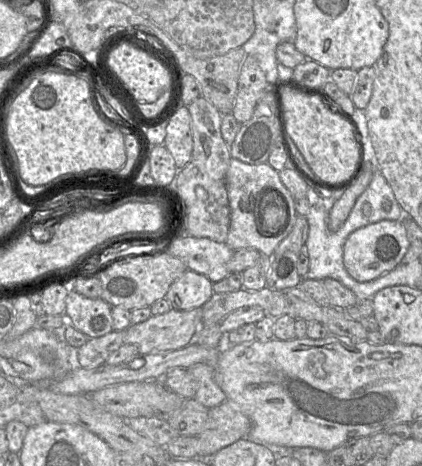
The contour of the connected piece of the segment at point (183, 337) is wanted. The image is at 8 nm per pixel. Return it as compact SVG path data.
M202 307L152 315L125 330L124 344L138 348L139 354L178 350L192 343L202 326Z

